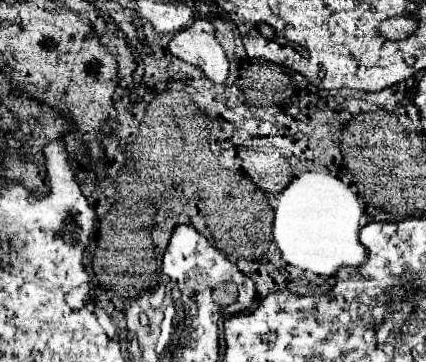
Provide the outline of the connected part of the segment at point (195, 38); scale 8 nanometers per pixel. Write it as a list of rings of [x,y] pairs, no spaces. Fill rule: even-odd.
[[[196,20],[170,40],[172,56],[198,66],[214,84],[224,84],[228,78],[228,58],[214,36],[208,20]]]

